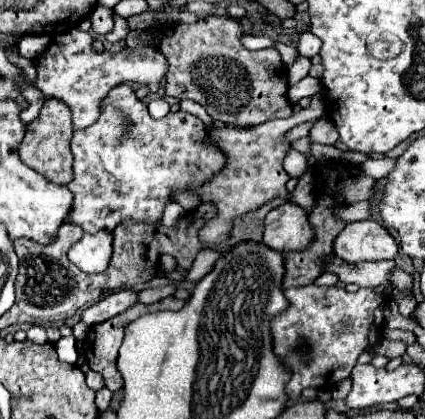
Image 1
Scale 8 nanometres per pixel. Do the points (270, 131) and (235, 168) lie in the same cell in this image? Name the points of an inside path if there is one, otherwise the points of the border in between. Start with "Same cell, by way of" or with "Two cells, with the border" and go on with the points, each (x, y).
Same cell, by way of (255, 148)

